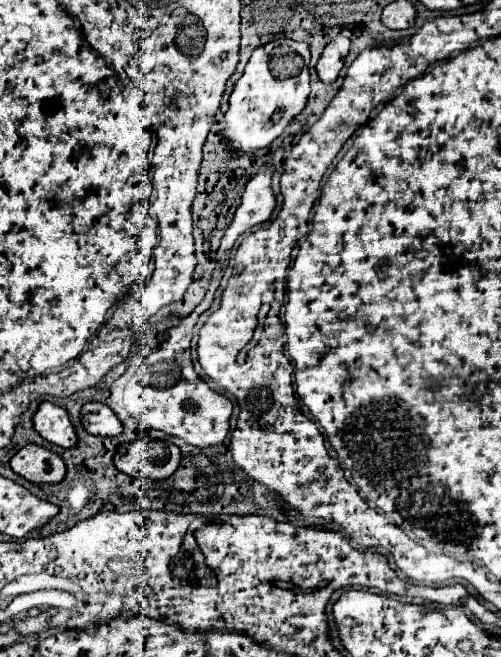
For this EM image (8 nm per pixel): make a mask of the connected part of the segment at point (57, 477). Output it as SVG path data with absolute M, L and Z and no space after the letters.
M37 444L21 448L11 458L11 468L15 474L35 484L57 484L65 478L65 462L61 456Z

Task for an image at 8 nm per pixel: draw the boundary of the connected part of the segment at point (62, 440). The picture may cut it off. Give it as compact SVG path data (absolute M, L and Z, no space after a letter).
M43 402L33 418L35 422L35 430L51 444L57 444L61 448L73 448L77 444L77 432L67 416L67 410L51 404L51 402Z

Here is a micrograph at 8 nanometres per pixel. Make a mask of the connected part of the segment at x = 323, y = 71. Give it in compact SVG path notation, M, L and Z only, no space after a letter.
M337 36L335 40L331 40L325 46L325 50L323 50L323 54L321 54L321 58L319 58L317 66L315 66L321 82L329 84L329 82L335 82L337 80L337 76L339 76L339 72L343 68L345 56L349 52L349 44L351 44L349 38Z

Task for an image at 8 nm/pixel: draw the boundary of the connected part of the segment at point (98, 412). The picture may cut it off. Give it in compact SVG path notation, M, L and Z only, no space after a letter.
M103 402L85 404L81 410L81 422L85 430L95 436L119 436L123 432L123 424Z

